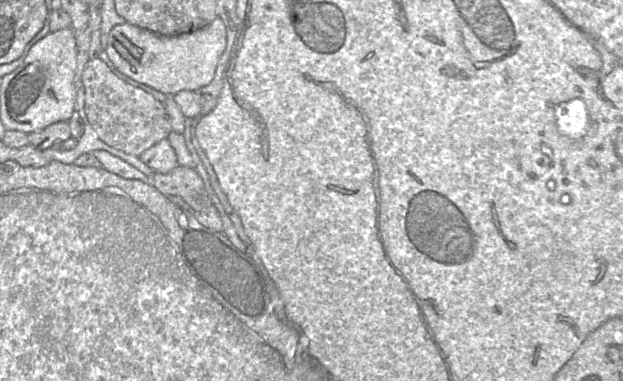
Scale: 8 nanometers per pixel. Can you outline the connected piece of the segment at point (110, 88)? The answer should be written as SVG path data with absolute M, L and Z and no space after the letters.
M100 58L87 62L81 84L85 90L87 119L97 136L107 145L138 157L159 141L167 139L171 133L171 123L163 103L119 79Z

